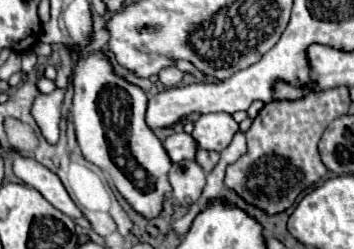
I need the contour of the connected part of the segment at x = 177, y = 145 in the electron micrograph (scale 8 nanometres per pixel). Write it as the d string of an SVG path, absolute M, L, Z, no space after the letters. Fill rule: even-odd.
M174 131L170 137L166 137L164 149L168 151L172 163L180 163L184 159L194 159L196 141L192 139L192 135L188 135L184 131Z

